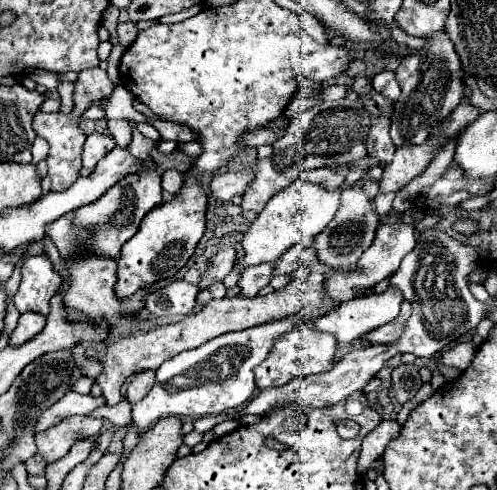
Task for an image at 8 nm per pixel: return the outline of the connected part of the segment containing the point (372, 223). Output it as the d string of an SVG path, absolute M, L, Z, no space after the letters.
M355 183L351 187L343 185L343 189L341 189L341 207L339 207L335 219L313 241L315 249L317 249L317 259L323 265L333 267L333 269L335 267L351 267L353 263L357 263L357 259L363 255L363 251L367 247L371 247L377 227L379 227L379 215L375 213L375 207L369 201L369 197L365 195L365 191L361 189L361 185L359 183Z

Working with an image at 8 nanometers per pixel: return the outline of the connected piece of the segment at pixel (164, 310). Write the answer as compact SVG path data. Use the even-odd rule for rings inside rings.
M175 281L147 295L147 311L153 317L183 317L193 311L199 289L187 281Z

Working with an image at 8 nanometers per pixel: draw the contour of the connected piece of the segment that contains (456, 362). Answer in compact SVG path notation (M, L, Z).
M457 343L455 347L451 347L449 351L445 351L441 355L441 363L465 371L471 365L473 355L475 355L475 345L473 343Z

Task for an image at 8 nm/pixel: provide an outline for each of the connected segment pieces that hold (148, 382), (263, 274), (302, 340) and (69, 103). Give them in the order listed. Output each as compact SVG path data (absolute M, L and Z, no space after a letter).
M155 371L135 373L135 375L133 375L133 381L129 383L129 389L127 389L127 401L129 401L129 403L141 401L141 399L151 391L153 383L155 383Z
M259 263L257 267L245 267L245 275L239 277L237 287L241 289L241 297L253 297L271 283L273 277L273 265L271 263Z
M309 321L297 323L297 327L293 327L293 331L287 331L285 335L281 335L281 339L275 339L273 349L269 351L267 359L253 369L257 389L281 385L281 379L297 379L297 377L329 371L333 367L335 347L337 347L337 341L333 339L333 335L317 331L313 327L313 323L309 323Z
M63 82L58 88L58 93L61 100L60 112L69 113L73 109L73 89L74 83Z

